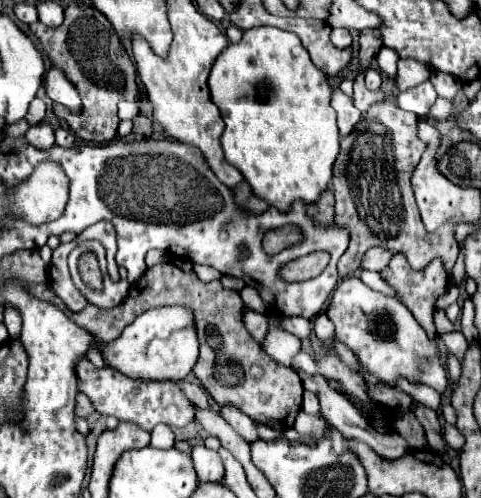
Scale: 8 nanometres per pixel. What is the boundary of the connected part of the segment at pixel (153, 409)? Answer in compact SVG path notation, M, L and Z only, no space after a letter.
M81 360L77 366L77 376L79 392L93 400L93 406L99 414L111 414L121 422L135 422L147 432L151 432L159 422L171 428L185 428L187 424L195 422L195 406L175 382L141 384L139 380L133 380L113 368L95 368L89 360Z

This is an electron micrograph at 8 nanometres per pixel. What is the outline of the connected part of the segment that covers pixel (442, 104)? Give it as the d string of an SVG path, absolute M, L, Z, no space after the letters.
M438 97L429 114L436 120L447 120L448 117L454 114L452 101Z

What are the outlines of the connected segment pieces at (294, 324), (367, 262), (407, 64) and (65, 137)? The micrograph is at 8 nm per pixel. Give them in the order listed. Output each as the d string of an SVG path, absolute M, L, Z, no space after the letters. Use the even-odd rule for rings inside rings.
M281 316L281 324L285 324L285 330L289 330L291 334L295 334L295 336L301 338L301 340L309 338L309 334L311 334L311 330L313 330L311 322L305 320L305 318L301 318L301 316L295 316L295 318Z
M369 248L361 260L361 268L363 270L373 270L373 272L381 272L389 260L391 260L393 252L383 250L383 248Z
M399 60L399 72L395 76L395 84L401 92L419 86L429 78L431 70L425 64L417 64L415 60Z
M57 128L55 130L55 138L57 138L57 144L67 148L67 146L73 146L77 142L77 134L73 134L71 128Z

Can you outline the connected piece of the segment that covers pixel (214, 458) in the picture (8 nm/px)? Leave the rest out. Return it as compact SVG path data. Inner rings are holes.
M203 444L193 446L193 464L201 482L217 482L223 478L223 462L215 450L205 448Z

